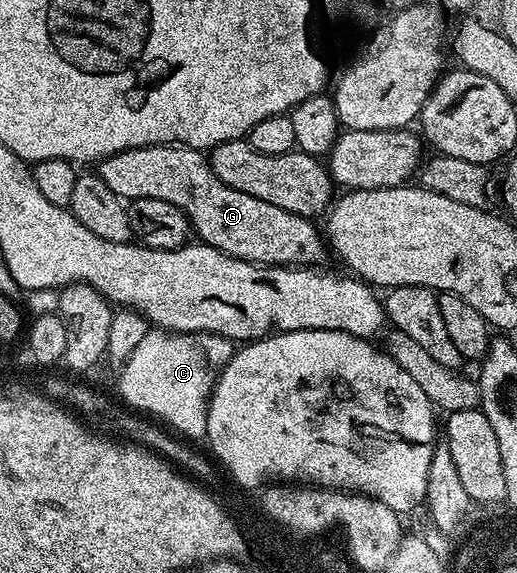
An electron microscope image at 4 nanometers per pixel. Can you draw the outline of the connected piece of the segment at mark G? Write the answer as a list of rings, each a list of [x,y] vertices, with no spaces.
[[[140,146],[124,150],[99,163],[101,179],[122,200],[150,198],[175,204],[189,218],[194,235],[206,246],[213,246],[224,254],[257,266],[316,267],[327,255],[327,242],[322,231],[313,227],[308,218],[283,212],[275,204],[255,200],[247,192],[227,188],[211,168],[202,151],[189,146]]]

